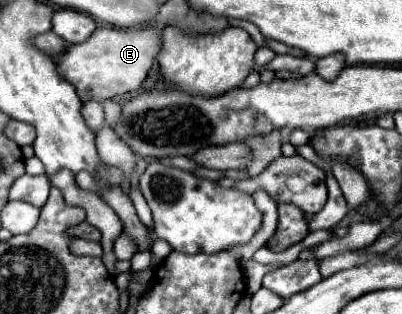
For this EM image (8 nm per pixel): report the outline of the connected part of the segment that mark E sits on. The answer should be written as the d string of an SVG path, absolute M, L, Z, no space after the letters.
M99 27L87 41L69 45L55 59L55 65L59 75L77 89L79 97L87 97L93 93L93 99L103 101L139 89L159 49L161 49L161 31L155 27L127 29L127 31Z

